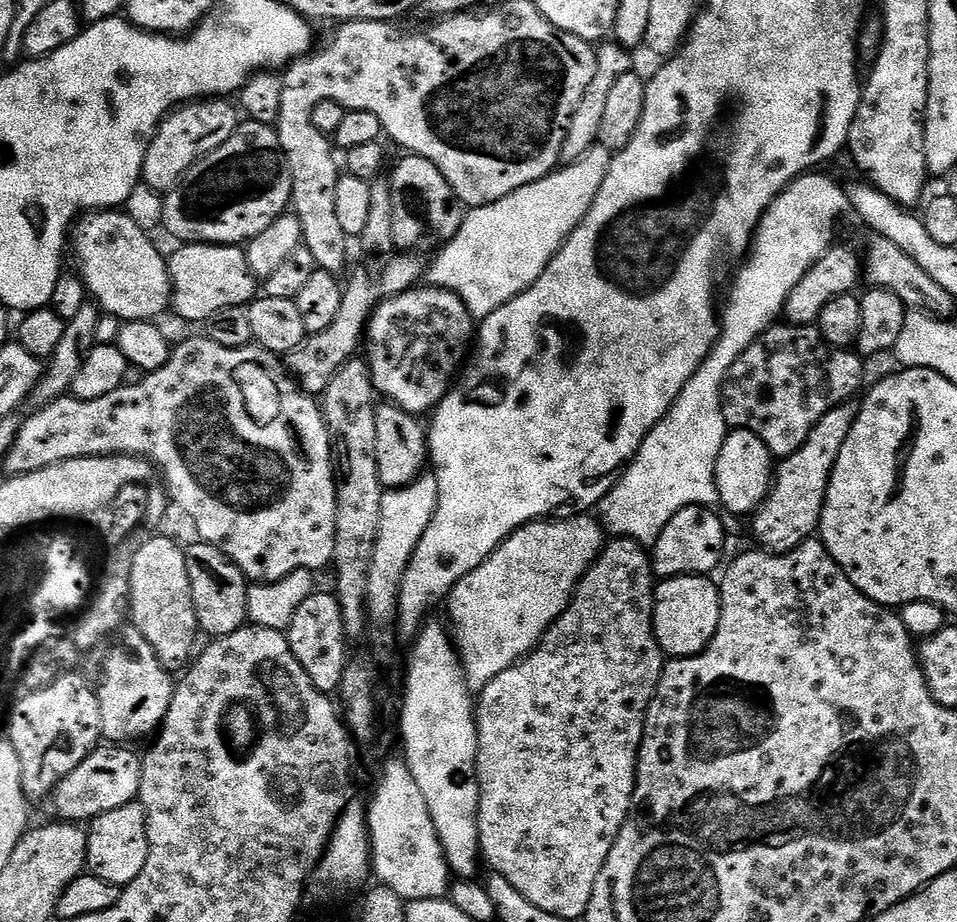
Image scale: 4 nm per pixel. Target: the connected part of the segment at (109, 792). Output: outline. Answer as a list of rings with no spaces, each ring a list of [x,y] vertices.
[[[104,746],[90,753],[78,770],[71,772],[51,793],[52,808],[60,815],[57,817],[64,822],[91,822],[97,816],[110,814],[110,810],[133,803],[140,794],[142,760],[139,755],[128,751],[132,750],[124,746]]]

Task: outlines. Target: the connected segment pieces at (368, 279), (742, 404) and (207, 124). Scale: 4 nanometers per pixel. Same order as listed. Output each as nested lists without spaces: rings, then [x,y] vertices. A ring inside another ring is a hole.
[[[393,254],[383,261],[384,269],[381,272],[376,272],[371,276],[364,268],[356,268],[352,272],[352,277],[349,278],[348,284],[344,288],[344,297],[342,298],[342,310],[338,310],[338,318],[334,318],[334,322],[325,332],[319,333],[318,340],[320,344],[309,343],[307,346],[299,349],[294,355],[294,370],[298,376],[296,377],[300,390],[305,395],[320,396],[328,389],[330,382],[334,378],[334,374],[341,369],[346,361],[353,359],[356,352],[356,343],[361,343],[362,333],[365,331],[370,313],[375,309],[377,304],[382,304],[386,300],[391,300],[394,296],[401,296],[404,292],[410,292],[417,287],[421,282],[420,279],[425,279],[426,264],[416,254]]]
[[[773,326],[757,338],[730,366],[730,374],[722,390],[722,414],[729,429],[741,428],[753,432],[772,453],[773,457],[783,458],[794,454],[801,448],[814,426],[830,410],[839,404],[849,403],[852,395],[860,388],[864,380],[864,368],[861,359],[850,350],[833,350],[823,342],[811,340],[807,331],[795,326]]]
[[[192,102],[166,116],[146,150],[142,173],[143,187],[157,194],[167,194],[179,188],[194,165],[205,160],[210,153],[221,148],[230,137],[236,135],[241,127],[241,117],[237,109],[233,108],[228,102]]]

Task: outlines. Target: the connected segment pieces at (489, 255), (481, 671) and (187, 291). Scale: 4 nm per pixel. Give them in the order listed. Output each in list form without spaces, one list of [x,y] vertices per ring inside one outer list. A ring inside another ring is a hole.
[[[596,150],[588,152],[576,164],[554,170],[538,182],[522,186],[498,202],[471,209],[461,219],[456,237],[435,253],[436,262],[430,266],[431,283],[447,292],[454,292],[468,307],[472,317],[480,322],[504,304],[510,303],[514,297],[521,296],[534,282],[538,282],[549,262],[560,253],[560,247],[586,218],[606,171],[605,165],[600,165],[599,155],[601,153]]]
[[[576,514],[573,520],[556,520],[560,518],[545,518],[536,520],[532,524],[522,526],[514,535],[503,540],[501,544],[494,550],[494,554],[490,554],[490,558],[486,558],[486,562],[482,562],[482,566],[478,566],[470,574],[466,574],[466,578],[462,578],[452,588],[452,595],[446,601],[446,609],[448,608],[448,616],[452,619],[450,623],[450,632],[454,637],[455,651],[458,653],[458,664],[463,669],[463,678],[467,681],[467,687],[472,690],[479,690],[487,686],[494,678],[498,678],[500,674],[508,668],[512,668],[515,664],[519,664],[529,652],[535,649],[536,645],[546,633],[548,627],[554,623],[567,609],[568,603],[572,601],[572,596],[576,592],[576,588],[580,584],[580,579],[588,572],[588,567],[593,564],[600,553],[603,552],[606,543],[606,533],[599,519],[590,517],[588,514]]]
[[[184,244],[168,260],[172,276],[171,307],[192,324],[211,322],[233,310],[243,309],[258,296],[258,281],[248,266],[243,247],[230,244]]]

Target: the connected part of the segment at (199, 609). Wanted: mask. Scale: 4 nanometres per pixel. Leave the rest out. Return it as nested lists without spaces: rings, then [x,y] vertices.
[[[196,542],[186,552],[190,574],[190,594],[194,598],[194,610],[200,623],[199,631],[208,638],[230,636],[245,627],[248,620],[249,581],[240,573],[238,566],[227,560],[215,544]]]

